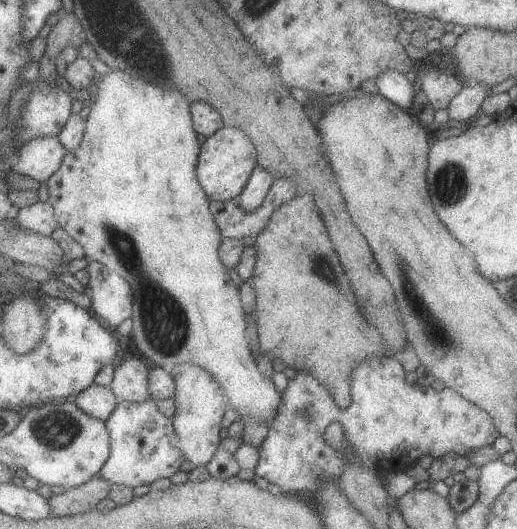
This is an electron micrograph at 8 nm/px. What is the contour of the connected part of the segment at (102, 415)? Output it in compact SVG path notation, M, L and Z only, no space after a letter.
M95 384L75 397L74 400L85 413L105 423L121 403L111 387L101 387Z

